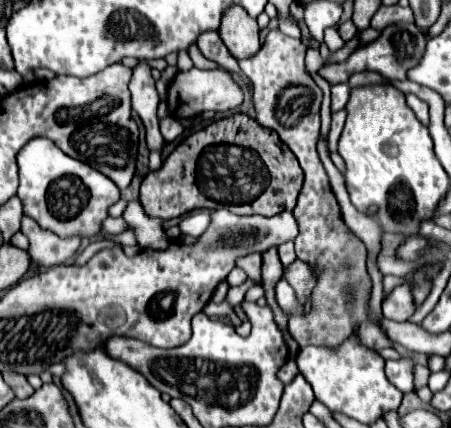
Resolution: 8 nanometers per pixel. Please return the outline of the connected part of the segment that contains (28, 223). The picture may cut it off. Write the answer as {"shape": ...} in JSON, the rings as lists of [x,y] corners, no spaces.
{"shape":[[[24,216],[22,218],[22,228],[20,232],[30,240],[28,254],[32,260],[36,260],[40,266],[50,268],[50,266],[60,266],[72,256],[76,256],[80,248],[80,240],[62,240],[54,232],[48,232],[40,228],[32,218]]]}

